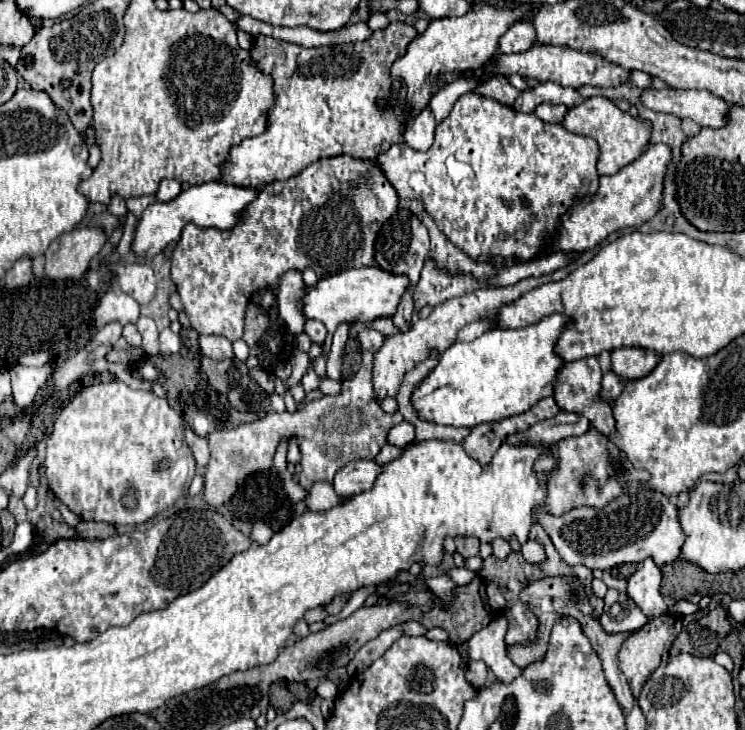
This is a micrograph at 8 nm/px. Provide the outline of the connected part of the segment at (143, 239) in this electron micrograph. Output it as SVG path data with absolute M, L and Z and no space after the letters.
M205 182L205 184L195 184L183 190L175 200L171 202L155 202L147 206L143 212L137 228L135 228L135 238L133 238L133 252L139 254L141 258L151 258L159 254L165 246L177 242L181 238L183 226L193 222L201 228L219 228L219 230L229 230L235 228L247 206L259 196L257 188L243 188L243 186L233 186L225 182Z

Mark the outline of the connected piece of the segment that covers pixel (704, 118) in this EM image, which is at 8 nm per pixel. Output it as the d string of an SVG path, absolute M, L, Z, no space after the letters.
M651 88L643 92L641 100L647 108L653 108L655 112L667 112L679 118L691 118L699 126L721 128L723 124L729 122L729 104L713 96L709 90L677 90L677 88L653 90Z

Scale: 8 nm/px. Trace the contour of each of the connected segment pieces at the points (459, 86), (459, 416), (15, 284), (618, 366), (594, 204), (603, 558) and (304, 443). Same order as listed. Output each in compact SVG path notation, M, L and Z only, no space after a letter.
M457 78L457 80L453 80L453 82L449 82L449 84L445 84L445 88L441 88L433 98L431 98L431 102L429 102L429 108L431 108L431 112L435 114L435 120L437 122L441 122L441 120L445 120L447 116L449 116L449 112L451 112L451 108L453 108L453 104L455 104L455 100L459 98L459 96L463 96L465 92L469 92L469 90L473 90L477 84L481 84L481 82L485 82L487 78L469 78L469 80L465 80L465 78Z
M553 314L533 326L491 328L473 342L451 344L439 366L413 392L413 406L429 422L467 428L527 412L539 400L553 396L553 384L563 364L555 346L567 324L565 316Z
M21 258L21 260L17 260L17 264L13 264L13 268L5 274L5 288L21 288L21 286L27 286L31 280L33 280L31 260L29 260L29 258Z
M619 348L611 352L611 368L623 380L639 380L657 366L659 356L643 348Z
M649 144L647 150L631 164L613 176L601 176L599 192L577 200L567 214L561 216L561 230L557 232L553 252L585 252L605 240L611 232L621 228L639 228L661 210L663 182L671 162L671 148L667 144Z
M647 488L623 494L601 510L581 506L563 516L551 516L541 508L533 508L533 520L545 528L563 560L571 566L585 564L591 570L609 570L625 562L643 562L649 556L655 558L659 566L677 560L681 544L685 544L685 532L681 532L677 516L679 508L669 496Z
M363 330L357 340L361 342L363 350L363 362L361 370L355 372L355 376L345 378L341 382L341 394L337 396L323 396L321 400L311 402L303 410L297 410L293 414L289 412L269 412L265 418L259 418L255 422L241 424L233 430L215 430L207 436L211 460L203 468L203 498L209 506L221 506L225 504L237 488L243 484L243 480L253 472L267 472L273 464L273 454L281 438L297 438L301 448L301 486L311 488L315 482L333 482L333 476L337 468L343 468L345 464L353 460L363 458L375 458L381 448L387 444L387 434L393 426L403 422L401 414L387 414L377 400L377 394L373 392L373 356L377 348L385 342L385 336L377 330Z

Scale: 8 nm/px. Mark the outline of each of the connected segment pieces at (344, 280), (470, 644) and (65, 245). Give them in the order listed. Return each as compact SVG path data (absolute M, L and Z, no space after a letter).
M377 266L351 268L329 278L321 278L317 288L307 288L307 294L303 298L303 312L307 318L323 322L327 329L322 355L328 355L335 328L341 322L373 322L377 318L391 318L407 288L407 276L393 276L391 272L385 272Z
M505 616L493 618L481 632L473 634L465 644L459 644L457 650L463 658L463 662L483 660L499 680L511 682L521 674L521 668L517 668L505 652L505 632L507 632L507 620Z
M75 228L59 236L45 252L45 276L51 280L79 280L103 244L105 232L99 228Z

